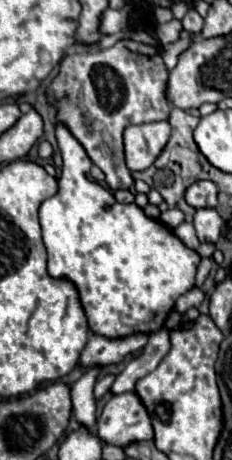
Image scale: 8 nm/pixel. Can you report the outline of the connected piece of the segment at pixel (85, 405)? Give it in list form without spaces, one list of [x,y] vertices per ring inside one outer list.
[[[90,366],[86,374],[82,374],[82,378],[72,384],[74,418],[92,434],[96,432],[96,400],[94,400],[92,390],[94,390],[100,370],[102,366]]]

